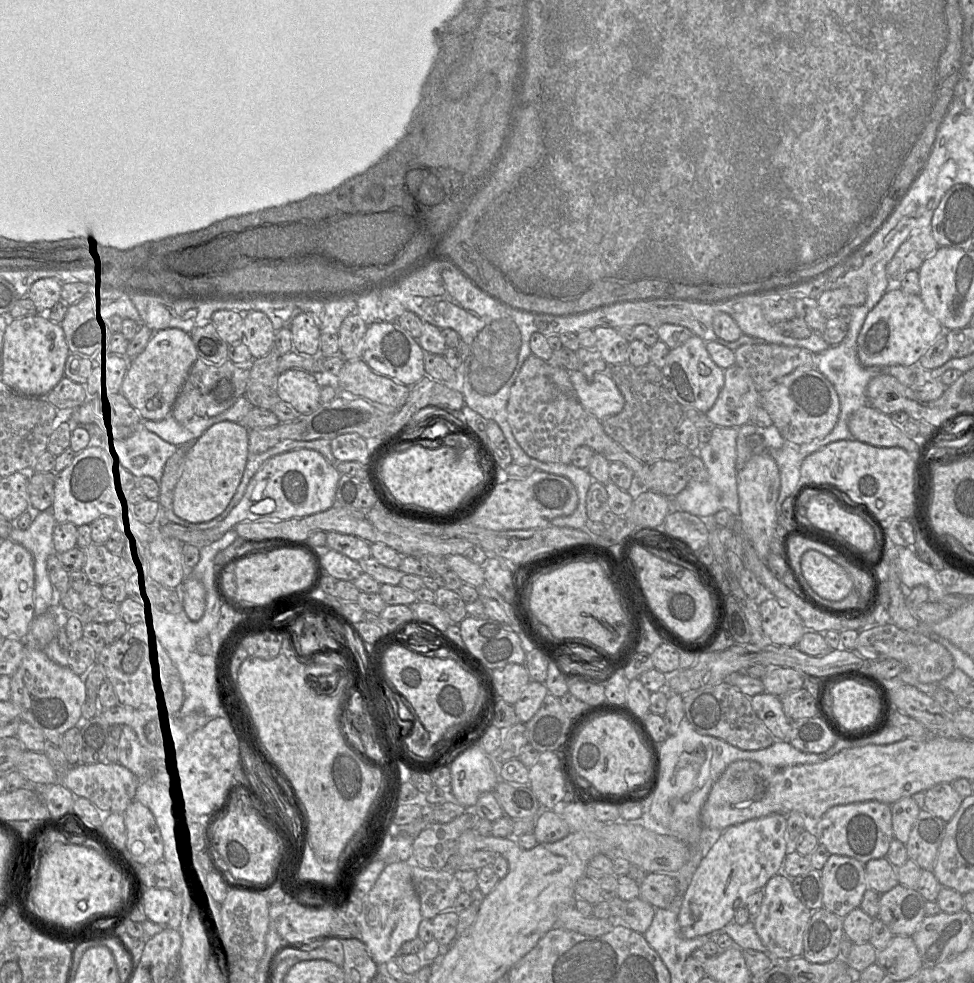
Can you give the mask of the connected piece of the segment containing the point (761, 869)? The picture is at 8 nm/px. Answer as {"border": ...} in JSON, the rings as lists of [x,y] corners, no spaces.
{"border":[[[771,814],[732,825],[721,833],[714,845],[702,858],[682,897],[678,924],[680,933],[684,938],[693,939],[722,929],[732,922],[738,908],[746,907],[748,897],[755,891],[763,889],[768,880],[778,873],[787,855],[786,827],[786,815]]]}

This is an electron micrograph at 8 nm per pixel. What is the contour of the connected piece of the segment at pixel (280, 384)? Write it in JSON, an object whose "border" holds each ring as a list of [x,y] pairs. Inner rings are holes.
{"border":[[[296,368],[281,373],[277,381],[278,397],[300,415],[307,415],[319,407],[320,388],[312,373]]]}

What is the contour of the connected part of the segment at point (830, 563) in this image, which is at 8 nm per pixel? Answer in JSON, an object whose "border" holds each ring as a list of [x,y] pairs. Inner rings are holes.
{"border":[[[807,550],[802,555],[801,572],[815,593],[831,601],[845,599],[853,588],[846,569],[816,550]]]}

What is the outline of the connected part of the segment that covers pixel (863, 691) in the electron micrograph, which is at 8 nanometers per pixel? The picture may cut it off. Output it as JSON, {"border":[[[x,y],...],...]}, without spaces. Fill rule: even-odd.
{"border":[[[855,680],[834,683],[826,688],[829,710],[842,728],[854,729],[871,724],[879,710],[878,693]]]}

